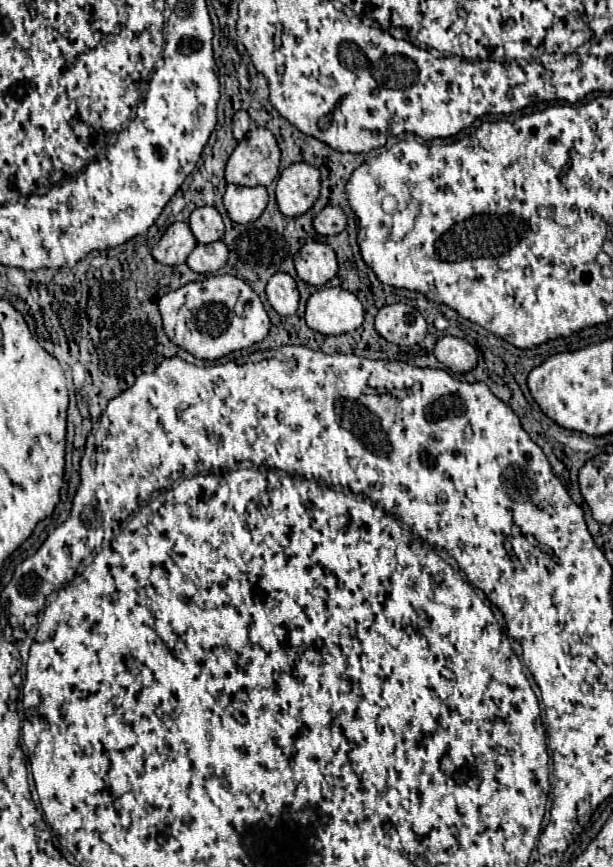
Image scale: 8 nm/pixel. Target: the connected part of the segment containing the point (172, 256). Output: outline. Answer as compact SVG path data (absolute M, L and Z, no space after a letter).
M173 223L159 243L153 247L153 259L163 265L181 265L185 263L187 255L195 249L197 241L187 223Z

